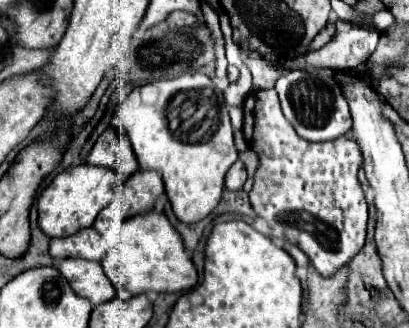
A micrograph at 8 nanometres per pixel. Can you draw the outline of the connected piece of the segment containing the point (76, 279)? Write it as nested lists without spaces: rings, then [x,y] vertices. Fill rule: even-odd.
[[[62,259],[58,263],[58,271],[66,277],[74,293],[86,297],[92,305],[100,305],[118,297],[118,291],[112,289],[102,265],[86,259]]]

